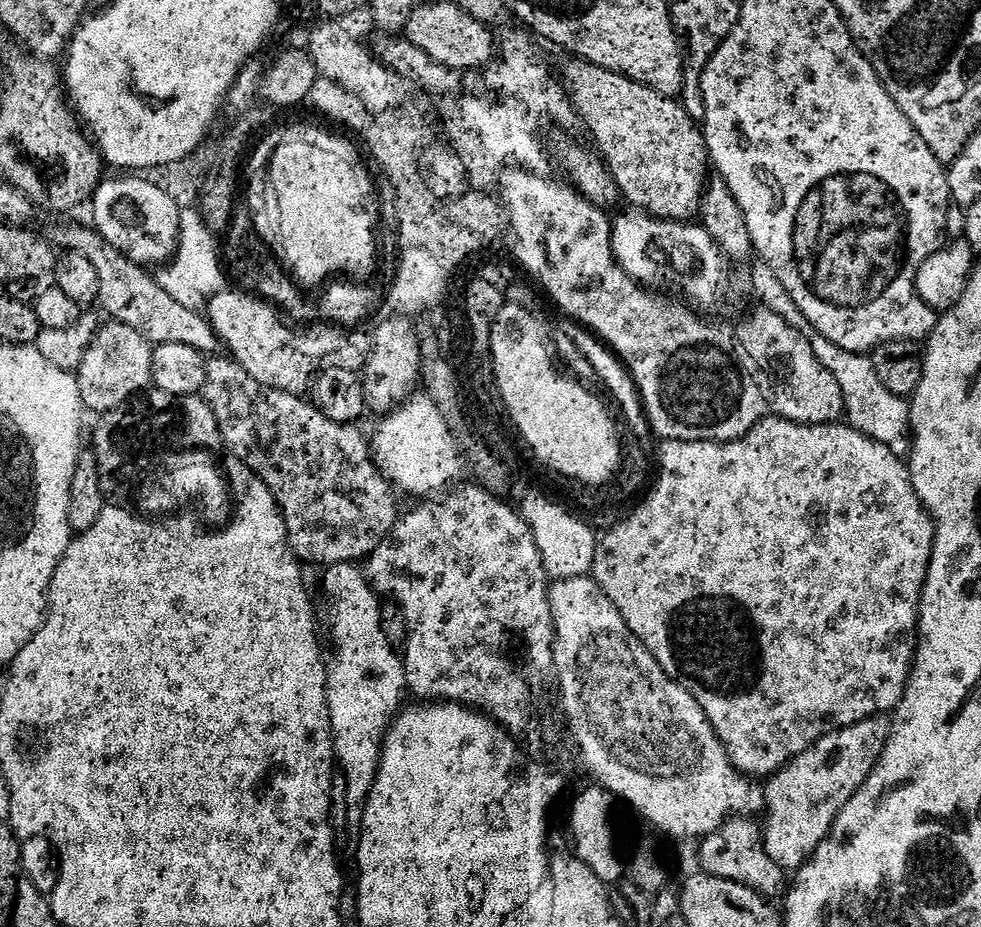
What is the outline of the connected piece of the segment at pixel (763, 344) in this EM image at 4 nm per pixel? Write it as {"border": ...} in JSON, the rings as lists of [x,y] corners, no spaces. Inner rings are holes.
{"border":[[[512,166],[509,167],[509,169],[509,172],[504,170],[499,173],[498,196],[504,205],[505,211],[508,213],[508,228],[510,229],[510,235],[512,234],[512,252],[516,255],[517,260],[515,260],[515,263],[519,265],[521,269],[524,267],[525,270],[528,271],[546,291],[548,291],[549,298],[552,299],[562,311],[564,311],[563,315],[565,317],[571,318],[583,325],[584,328],[591,330],[605,345],[607,345],[609,349],[611,349],[613,353],[615,353],[617,357],[619,357],[624,367],[627,368],[628,373],[635,384],[636,391],[639,393],[639,400],[643,405],[643,412],[647,417],[648,427],[651,428],[651,431],[655,433],[657,437],[663,438],[664,440],[733,440],[734,438],[741,436],[741,434],[748,430],[750,426],[756,424],[756,421],[761,420],[763,416],[782,416],[785,420],[796,420],[800,424],[831,424],[841,419],[844,411],[844,403],[842,402],[842,394],[838,390],[838,382],[834,382],[834,374],[830,374],[830,370],[826,370],[826,366],[822,366],[822,362],[818,362],[814,350],[810,350],[810,342],[806,342],[806,338],[802,338],[802,334],[798,334],[798,330],[794,330],[794,326],[790,326],[790,322],[786,322],[778,314],[771,312],[769,308],[760,306],[757,307],[758,310],[753,316],[748,316],[745,320],[738,321],[737,324],[723,324],[723,322],[720,321],[723,319],[705,318],[703,315],[697,314],[687,303],[679,302],[680,304],[675,304],[672,300],[659,300],[659,298],[656,297],[659,295],[657,295],[651,287],[640,284],[633,278],[633,276],[626,274],[626,270],[622,270],[622,266],[618,266],[618,262],[612,253],[612,221],[609,213],[604,213],[607,211],[605,211],[601,205],[591,204],[591,202],[589,202],[584,196],[581,196],[575,188],[569,186],[567,183],[564,183],[564,185],[559,184],[556,180],[547,180],[549,178],[547,175],[539,172],[528,172],[525,168],[519,166]]]}

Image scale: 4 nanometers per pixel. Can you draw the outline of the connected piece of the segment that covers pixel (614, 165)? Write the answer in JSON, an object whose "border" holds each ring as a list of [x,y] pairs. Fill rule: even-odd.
{"border":[[[568,58],[568,61],[565,62],[564,72],[562,71],[562,83],[564,91],[568,94],[568,100],[572,103],[575,115],[579,120],[581,118],[592,134],[592,138],[601,152],[599,152],[599,155],[607,165],[608,172],[616,184],[617,193],[619,193],[623,199],[625,196],[625,198],[628,199],[627,203],[631,205],[631,207],[641,208],[644,212],[649,212],[655,216],[666,216],[670,220],[688,220],[699,213],[700,193],[703,192],[706,187],[706,175],[704,176],[704,164],[706,168],[704,133],[698,127],[697,121],[693,120],[690,114],[686,114],[686,110],[681,106],[679,99],[658,94],[652,88],[645,86],[645,84],[639,84],[636,80],[630,79],[629,76],[623,76],[621,72],[606,70],[594,62],[581,60],[579,58]]]}

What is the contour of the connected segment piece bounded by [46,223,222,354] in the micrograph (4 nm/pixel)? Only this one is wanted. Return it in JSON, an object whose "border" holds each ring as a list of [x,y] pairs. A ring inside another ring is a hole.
{"border":[[[56,224],[52,229],[47,229],[46,235],[53,245],[82,254],[94,265],[98,273],[98,304],[112,315],[109,317],[115,323],[130,326],[130,330],[138,330],[138,334],[142,334],[142,338],[146,338],[153,346],[182,342],[182,346],[194,346],[194,350],[205,354],[221,351],[218,334],[212,329],[203,311],[182,306],[182,302],[170,298],[170,294],[158,286],[155,275],[147,267],[123,256],[100,236],[95,227],[85,224]]]}

